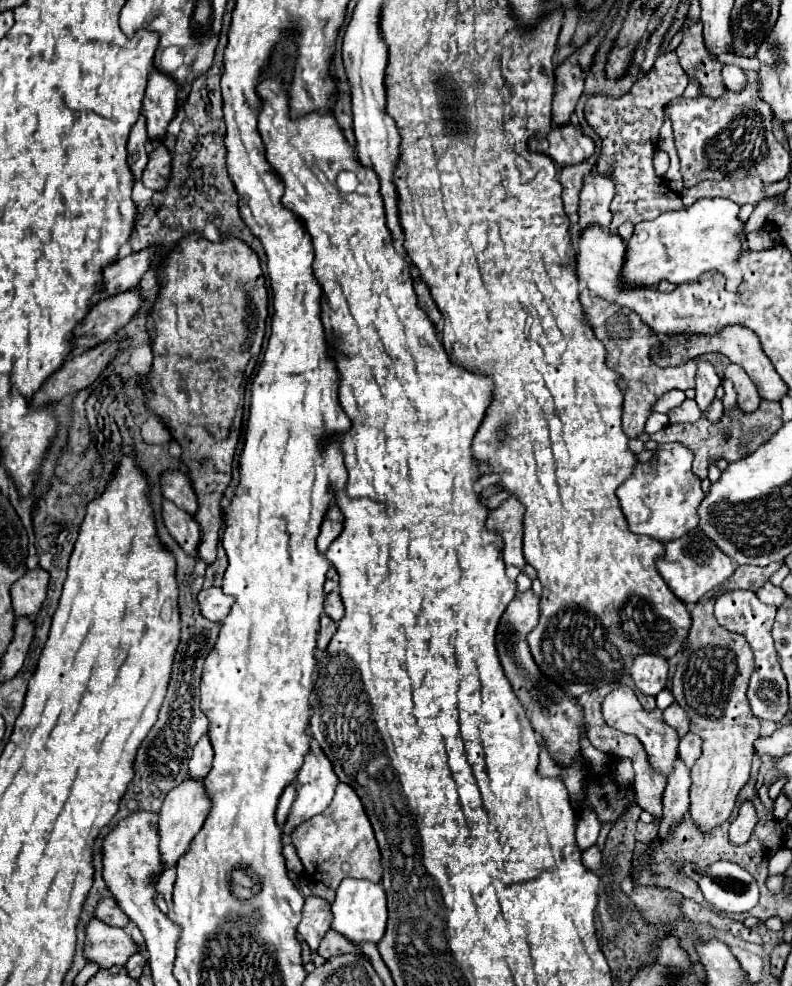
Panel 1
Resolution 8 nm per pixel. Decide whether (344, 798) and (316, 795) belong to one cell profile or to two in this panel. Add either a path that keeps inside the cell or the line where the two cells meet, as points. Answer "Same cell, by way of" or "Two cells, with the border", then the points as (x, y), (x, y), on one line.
Two cells, with the border (294, 828), (299, 826), (302, 821), (307, 821), (309, 818), (324, 812), (332, 802), (336, 787), (340, 782)

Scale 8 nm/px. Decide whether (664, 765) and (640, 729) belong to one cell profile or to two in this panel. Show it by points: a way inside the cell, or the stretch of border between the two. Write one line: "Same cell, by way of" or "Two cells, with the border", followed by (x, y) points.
Same cell, by way of (654, 738), (643, 738)

